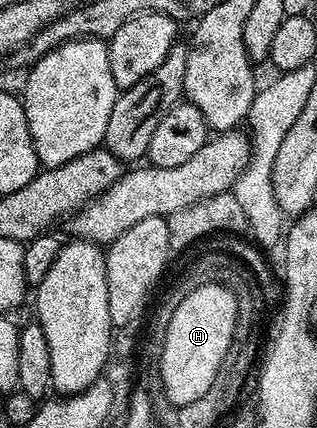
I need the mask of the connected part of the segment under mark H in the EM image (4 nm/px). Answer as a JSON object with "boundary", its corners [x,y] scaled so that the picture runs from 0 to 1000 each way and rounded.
{"boundary":[[[694,661],[606,680],[552,722],[552,736],[527,759],[527,792],[502,850],[502,893],[546,951],[606,942],[662,911],[744,783],[744,741],[741,689]]]}

